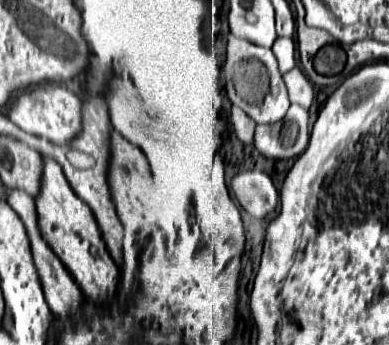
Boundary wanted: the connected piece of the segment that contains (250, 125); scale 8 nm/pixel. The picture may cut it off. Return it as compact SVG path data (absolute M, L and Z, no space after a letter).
M231 107L231 125L233 131L237 135L237 139L245 145L253 143L253 131L255 131L255 121L251 121L251 117L247 117L247 113L243 113L239 107Z

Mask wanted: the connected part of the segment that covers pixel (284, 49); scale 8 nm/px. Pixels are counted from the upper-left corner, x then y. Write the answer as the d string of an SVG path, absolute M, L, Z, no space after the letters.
M279 37L273 43L273 53L279 61L279 71L287 73L295 67L295 41L293 37Z

